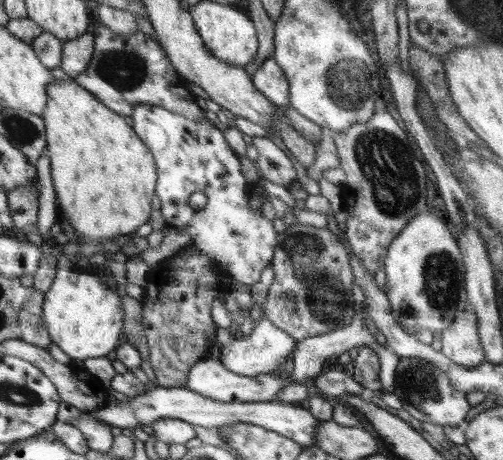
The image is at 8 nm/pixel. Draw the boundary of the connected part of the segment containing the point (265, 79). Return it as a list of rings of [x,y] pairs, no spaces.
[[[271,56],[252,76],[252,81],[257,91],[265,94],[265,97],[277,105],[277,107],[285,107],[289,105],[289,83],[285,78],[282,68],[277,61]]]

